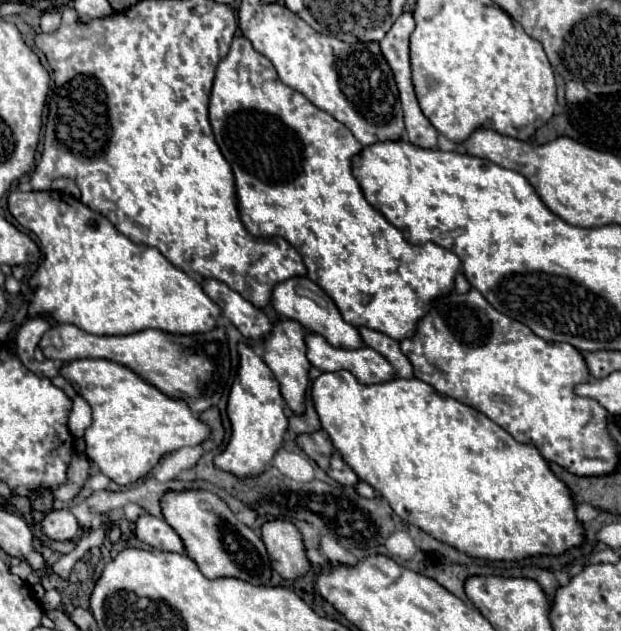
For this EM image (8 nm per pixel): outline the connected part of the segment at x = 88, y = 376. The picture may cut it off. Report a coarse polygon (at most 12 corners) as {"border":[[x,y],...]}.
{"border":[[107,359],[61,375],[93,409],[87,457],[117,485],[211,431]]}

